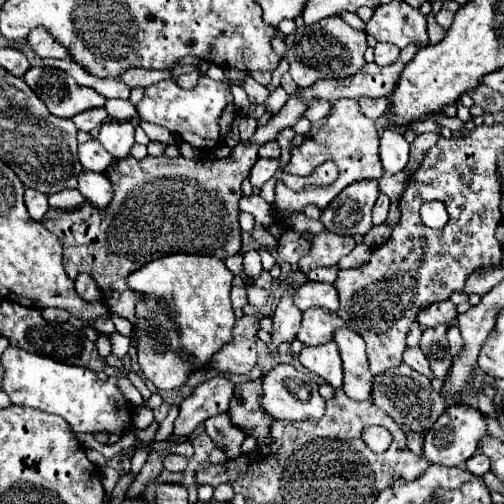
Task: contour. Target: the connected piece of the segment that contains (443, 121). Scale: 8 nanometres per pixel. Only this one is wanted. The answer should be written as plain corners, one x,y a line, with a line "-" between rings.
442,113
432,115
432,119
443,127
447,126
452,132
459,131
465,123
458,117
447,117

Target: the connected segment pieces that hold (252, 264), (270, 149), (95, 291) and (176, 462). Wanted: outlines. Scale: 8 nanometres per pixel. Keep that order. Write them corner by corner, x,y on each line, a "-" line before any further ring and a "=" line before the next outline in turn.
248,250
244,254
244,274
250,278
250,280
258,280
260,274
262,274
262,262
260,262
260,256
256,250
=
272,140
272,142
262,144
260,150
258,150
258,156
262,156
262,158
280,158
280,146
278,146
278,142
=
78,274
78,278
76,278
74,284
76,284
78,296
80,296
84,302
96,302
96,300
102,298
100,288
96,286
96,282
94,282
88,274
=
170,454
170,456
162,458
162,466
170,472
184,472
186,464
188,464
188,460
184,456
178,456
178,454

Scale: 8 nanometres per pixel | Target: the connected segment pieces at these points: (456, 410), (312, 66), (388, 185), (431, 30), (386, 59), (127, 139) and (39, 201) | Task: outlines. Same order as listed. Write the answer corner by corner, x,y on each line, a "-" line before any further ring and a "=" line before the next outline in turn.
456,402
446,408
446,412
434,422
434,426
424,436
424,458
430,464
442,464
442,466
460,466
476,452
478,440
486,434
486,424
482,420
480,410
=
328,16
314,26
300,26
294,34
286,36
290,76
300,86
306,88
322,78
348,78
364,68
364,52
368,48
366,34
350,28
342,18
=
398,172
398,174
384,174
380,178
380,192
386,194
392,202
398,202
404,188
406,188
406,182
408,182
408,176
404,172
=
430,14
428,16
428,38
430,38
430,44
438,44
442,38
444,38
444,30
436,24
436,20
434,20
434,16
=
378,42
376,48
374,48
374,56
376,56
374,62
378,66
388,66
388,64
394,64
398,60
398,54
400,54
398,46
386,44
386,42
=
104,122
100,126
98,134
100,144
110,152
114,158
128,156
132,144
134,144
134,126
130,122
=
28,188
24,194
24,202
26,202
30,218
36,222
40,222
44,218
44,214
48,212
48,198
46,198
46,194
42,194
38,190

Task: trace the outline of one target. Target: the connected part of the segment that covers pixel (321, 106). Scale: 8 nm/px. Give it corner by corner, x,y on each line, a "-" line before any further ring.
314,100
314,102
310,102
310,106
306,110
306,118
312,124
318,124
328,116
328,112
330,112
330,104
326,100

